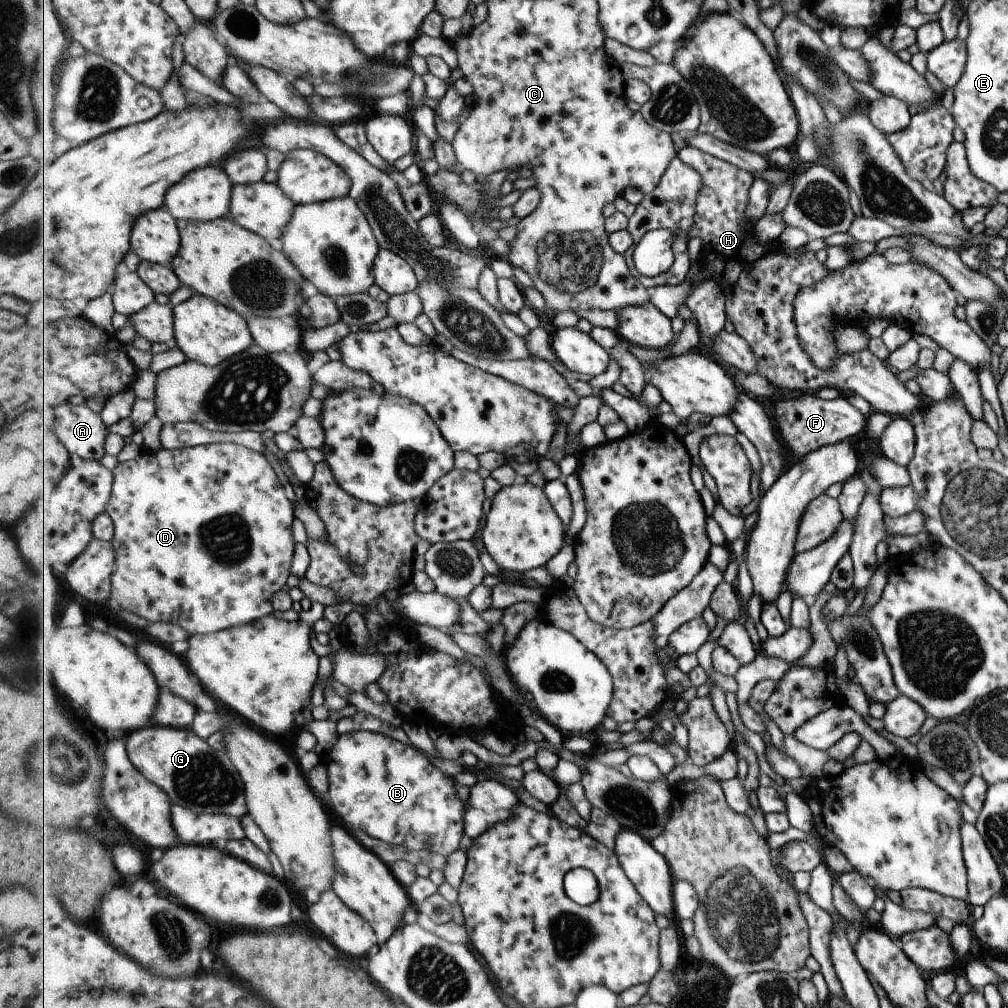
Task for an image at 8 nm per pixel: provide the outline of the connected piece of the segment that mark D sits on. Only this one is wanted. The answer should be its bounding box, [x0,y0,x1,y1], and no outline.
[106,442,295,635]

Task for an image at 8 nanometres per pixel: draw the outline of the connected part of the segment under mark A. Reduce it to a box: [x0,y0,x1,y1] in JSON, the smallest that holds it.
[55,402,109,461]

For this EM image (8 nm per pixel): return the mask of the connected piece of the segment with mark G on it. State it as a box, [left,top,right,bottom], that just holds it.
[126,723,249,817]

